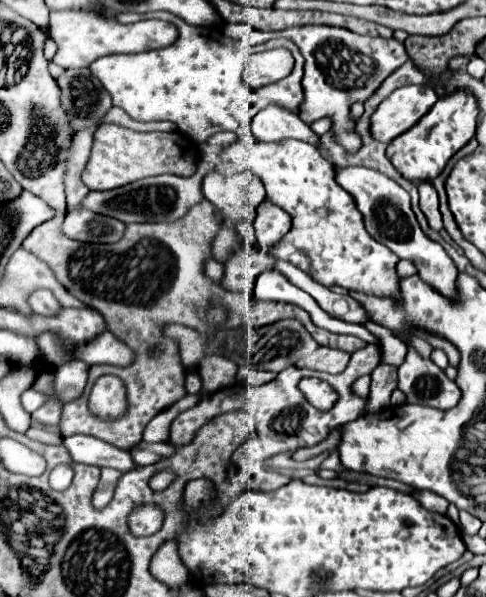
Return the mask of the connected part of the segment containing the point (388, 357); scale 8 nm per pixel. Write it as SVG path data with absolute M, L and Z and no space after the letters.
M364 322L364 326L372 334L376 334L378 338L382 338L382 356L380 358L382 358L384 364L396 364L396 366L400 366L402 360L406 360L408 346L402 344L402 340L396 340L396 336L390 330L386 330L386 328L382 328L382 326L374 324L374 322Z

